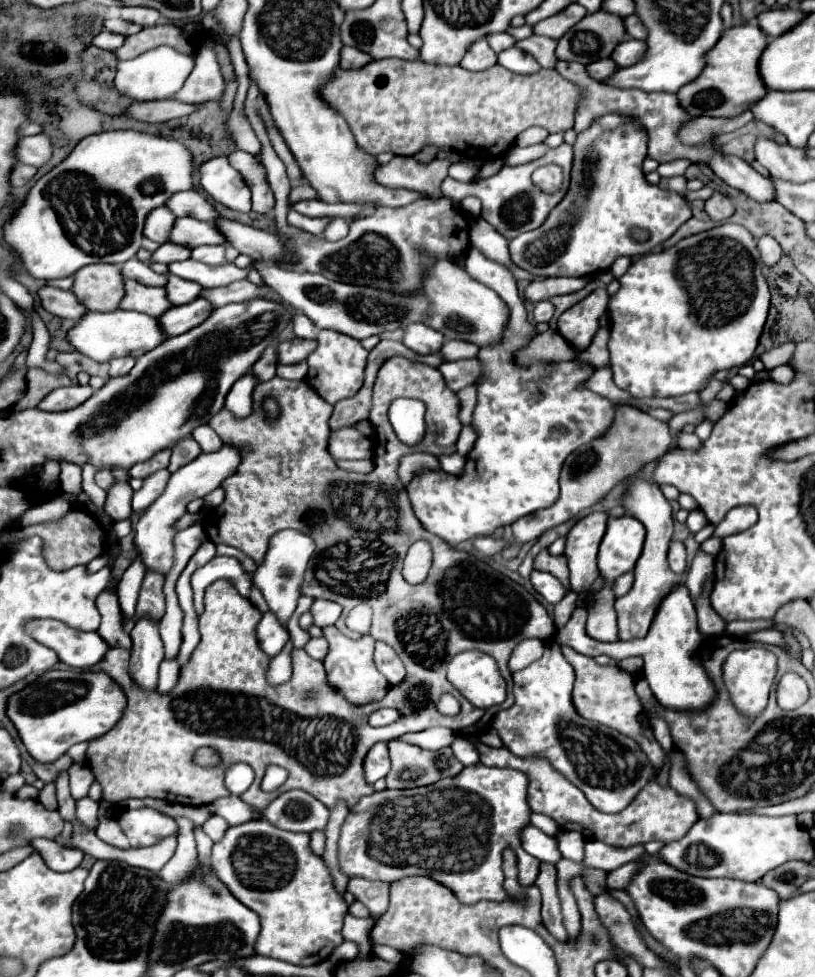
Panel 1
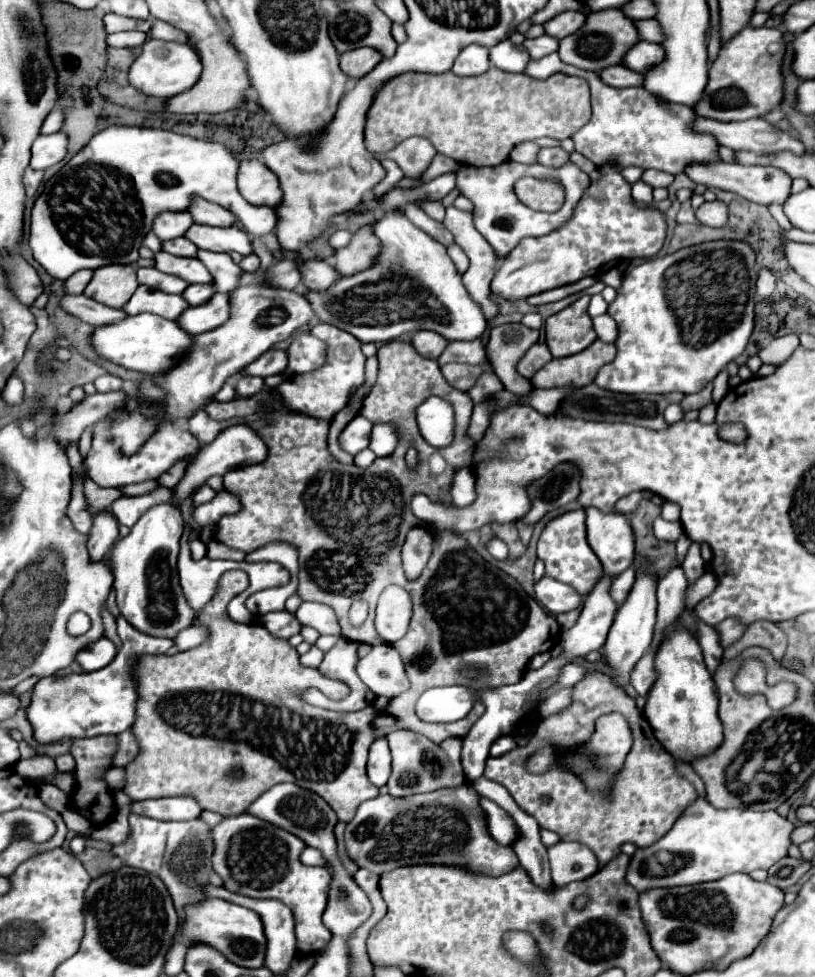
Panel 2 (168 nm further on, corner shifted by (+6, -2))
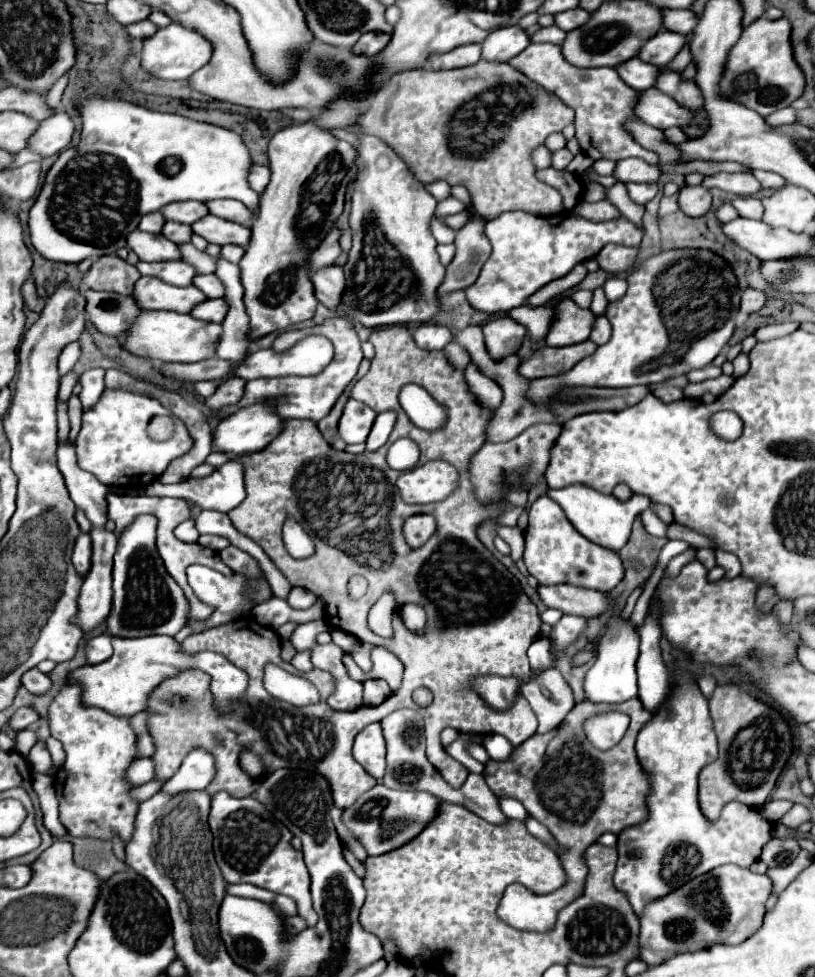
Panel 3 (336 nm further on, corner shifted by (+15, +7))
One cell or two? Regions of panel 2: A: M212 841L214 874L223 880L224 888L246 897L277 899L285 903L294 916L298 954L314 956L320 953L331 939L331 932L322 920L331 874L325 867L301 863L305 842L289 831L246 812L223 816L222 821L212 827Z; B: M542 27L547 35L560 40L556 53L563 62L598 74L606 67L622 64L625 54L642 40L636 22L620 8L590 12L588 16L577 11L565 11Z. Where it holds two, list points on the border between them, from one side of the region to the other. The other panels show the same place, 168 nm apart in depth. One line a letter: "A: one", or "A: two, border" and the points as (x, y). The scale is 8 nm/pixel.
A: one
B: two, border (587, 16), (579, 28), (559, 39)

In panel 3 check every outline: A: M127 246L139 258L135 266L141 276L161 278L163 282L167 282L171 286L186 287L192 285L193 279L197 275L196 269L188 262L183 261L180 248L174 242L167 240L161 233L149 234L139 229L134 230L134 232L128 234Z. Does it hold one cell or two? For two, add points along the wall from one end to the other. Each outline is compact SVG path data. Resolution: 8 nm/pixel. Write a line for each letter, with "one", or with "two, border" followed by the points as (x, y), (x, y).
A: two, border (139, 260), (161, 261), (182, 261)

